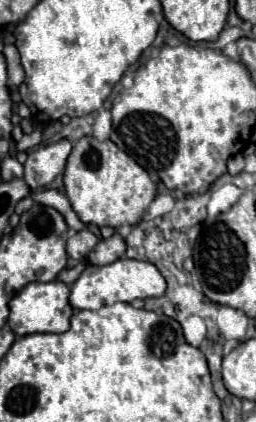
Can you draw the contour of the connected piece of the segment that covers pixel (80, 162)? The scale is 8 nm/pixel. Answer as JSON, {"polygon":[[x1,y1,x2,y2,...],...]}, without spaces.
{"polygon":[[85,136,73,146,63,182,65,194,77,216,85,224,95,224,99,228,121,228,139,224,157,196,157,186,131,156,119,150,111,140,99,142,95,136]]}

